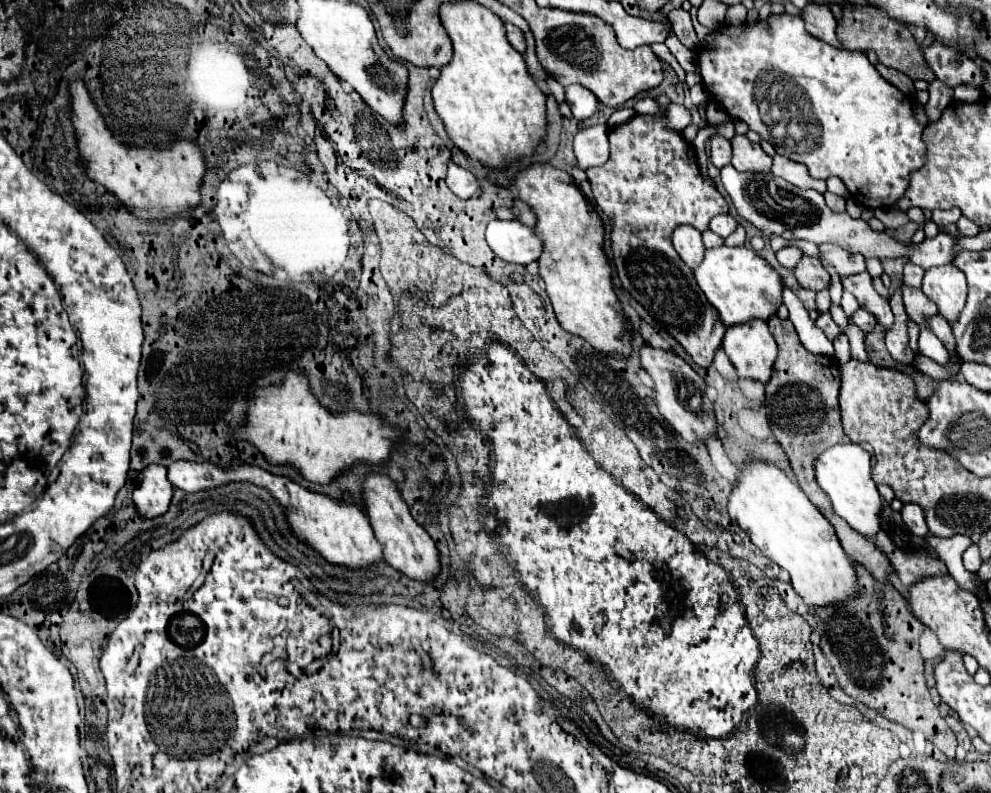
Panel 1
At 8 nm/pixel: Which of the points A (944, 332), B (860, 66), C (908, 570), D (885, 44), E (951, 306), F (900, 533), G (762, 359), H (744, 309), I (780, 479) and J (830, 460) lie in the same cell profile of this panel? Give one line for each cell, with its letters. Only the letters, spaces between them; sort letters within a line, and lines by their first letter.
A
B
C F
D
E
G
H
I
J

